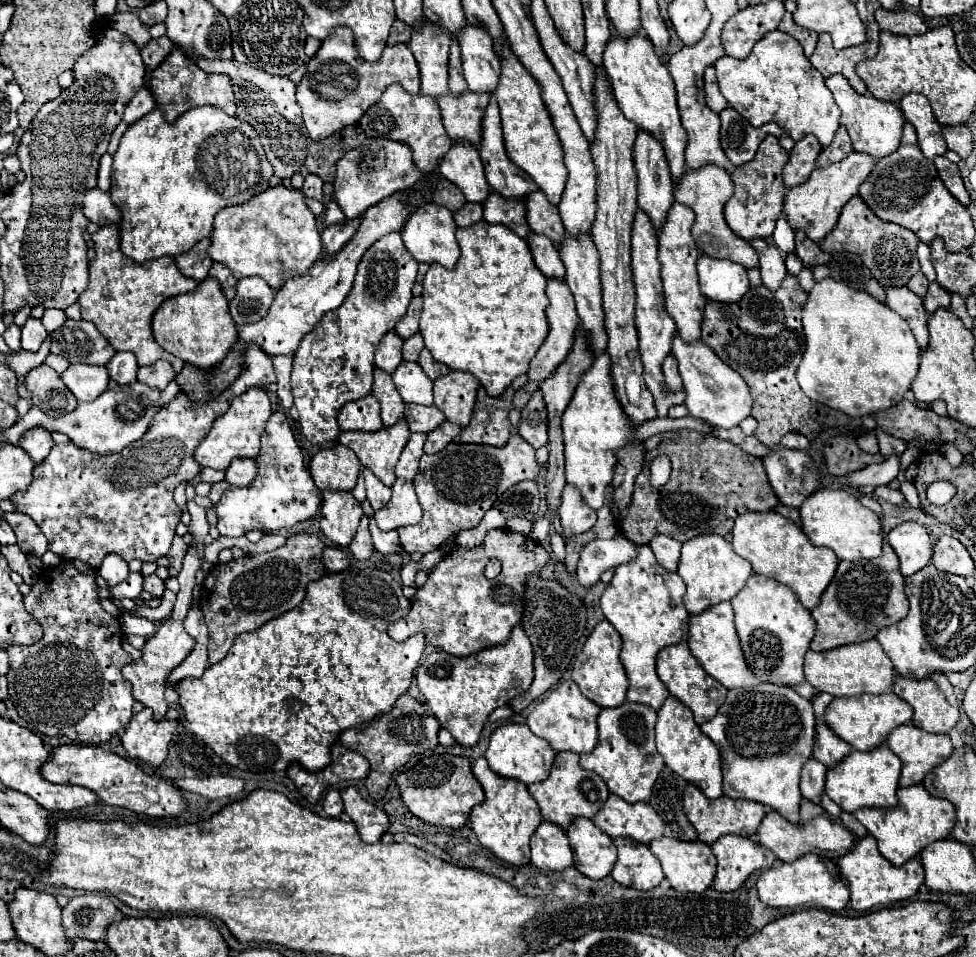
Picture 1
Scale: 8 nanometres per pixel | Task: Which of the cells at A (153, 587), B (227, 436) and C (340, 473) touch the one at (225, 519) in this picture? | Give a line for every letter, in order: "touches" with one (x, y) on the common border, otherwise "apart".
A: apart
B: touches (262, 435)
C: touches (312, 478)

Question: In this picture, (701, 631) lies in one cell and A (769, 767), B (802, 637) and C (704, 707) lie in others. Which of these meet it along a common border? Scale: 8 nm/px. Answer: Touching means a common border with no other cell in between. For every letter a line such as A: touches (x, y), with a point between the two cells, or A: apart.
A: touches (743, 686)
B: touches (740, 646)
C: touches (703, 669)

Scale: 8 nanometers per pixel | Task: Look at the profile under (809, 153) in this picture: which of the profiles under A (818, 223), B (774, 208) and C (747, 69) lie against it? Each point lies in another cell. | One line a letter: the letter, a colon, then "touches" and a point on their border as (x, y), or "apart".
A: touches (806, 180)
B: touches (782, 170)
C: touches (814, 135)

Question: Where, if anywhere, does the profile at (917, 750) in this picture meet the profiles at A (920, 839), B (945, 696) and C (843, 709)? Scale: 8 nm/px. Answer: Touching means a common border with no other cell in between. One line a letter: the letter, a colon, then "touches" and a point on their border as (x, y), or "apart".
A: touches (910, 785)
B: touches (926, 731)
C: touches (896, 727)

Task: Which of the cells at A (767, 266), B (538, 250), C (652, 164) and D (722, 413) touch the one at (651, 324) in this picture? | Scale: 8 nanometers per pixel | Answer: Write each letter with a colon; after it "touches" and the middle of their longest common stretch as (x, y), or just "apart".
A: apart
B: apart
C: touches (648, 217)
D: touches (670, 343)

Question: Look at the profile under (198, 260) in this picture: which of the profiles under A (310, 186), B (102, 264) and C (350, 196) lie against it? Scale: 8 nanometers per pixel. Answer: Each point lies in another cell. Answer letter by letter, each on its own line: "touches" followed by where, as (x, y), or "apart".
A: apart
B: touches (183, 273)
C: apart

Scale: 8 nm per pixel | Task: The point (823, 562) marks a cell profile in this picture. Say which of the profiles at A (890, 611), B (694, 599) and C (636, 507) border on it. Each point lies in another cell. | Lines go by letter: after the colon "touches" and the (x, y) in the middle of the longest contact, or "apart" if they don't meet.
A: touches (826, 586)
B: touches (740, 555)
C: touches (745, 513)

